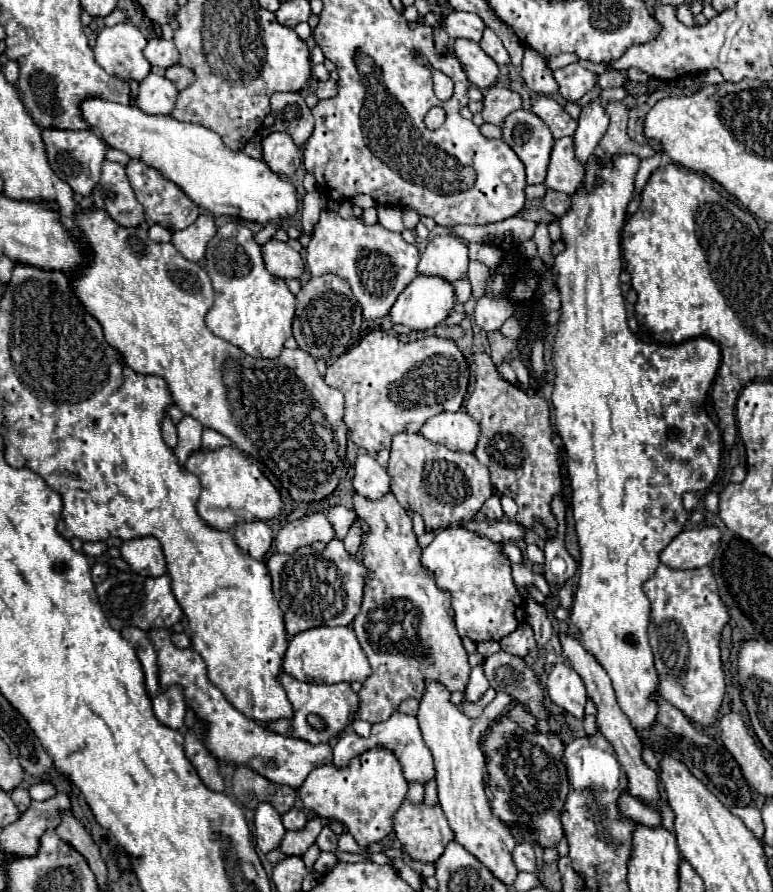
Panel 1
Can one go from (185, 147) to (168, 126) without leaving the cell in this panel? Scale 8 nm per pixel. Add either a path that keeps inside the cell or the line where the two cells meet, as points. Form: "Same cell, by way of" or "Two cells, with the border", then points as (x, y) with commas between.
Same cell, by way of (179, 137)

